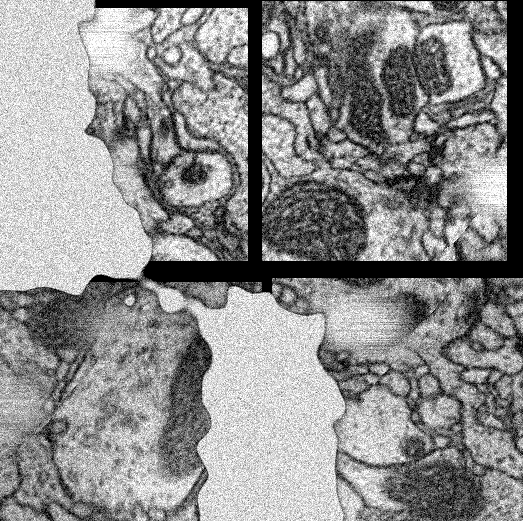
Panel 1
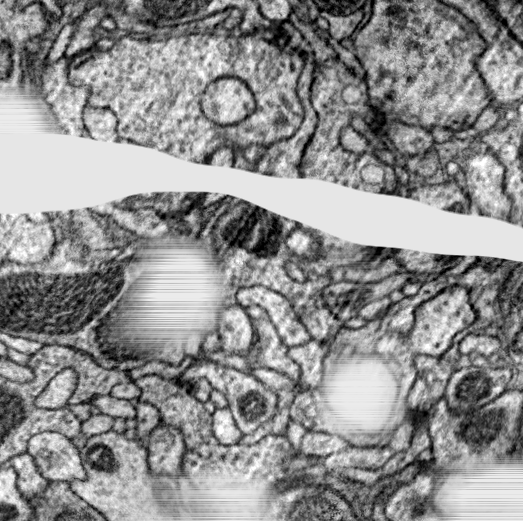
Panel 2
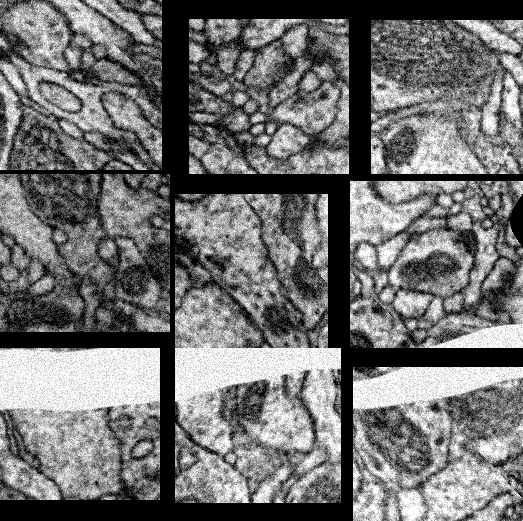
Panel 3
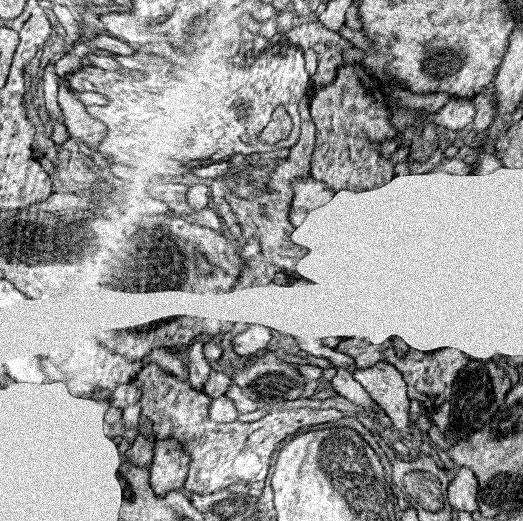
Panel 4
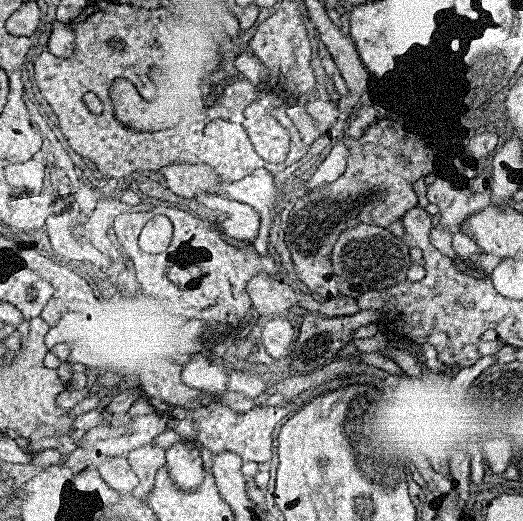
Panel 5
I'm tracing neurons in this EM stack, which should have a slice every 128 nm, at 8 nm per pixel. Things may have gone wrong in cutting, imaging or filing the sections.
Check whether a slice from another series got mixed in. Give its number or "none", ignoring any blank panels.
3

